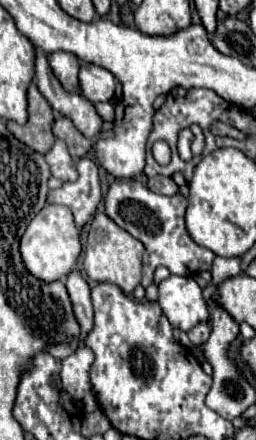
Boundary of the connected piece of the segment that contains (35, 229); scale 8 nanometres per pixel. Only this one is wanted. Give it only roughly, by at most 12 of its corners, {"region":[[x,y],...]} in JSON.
{"region":[[46,204],[20,252],[44,282],[64,278],[82,252],[70,208]]}

